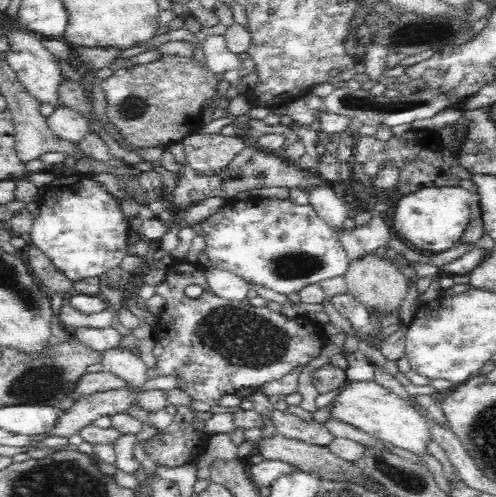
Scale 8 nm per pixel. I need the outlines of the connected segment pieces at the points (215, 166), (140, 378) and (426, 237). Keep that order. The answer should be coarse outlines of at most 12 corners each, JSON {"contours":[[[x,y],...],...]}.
{"contours":[[[194,132],[181,143],[198,176],[219,174],[248,145]],[[131,349],[100,353],[104,370],[139,388],[149,367]],[[424,187],[395,202],[392,222],[416,250],[453,248],[476,198]]]}

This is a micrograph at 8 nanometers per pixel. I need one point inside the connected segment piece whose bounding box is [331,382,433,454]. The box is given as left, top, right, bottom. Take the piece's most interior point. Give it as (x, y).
(368, 406)

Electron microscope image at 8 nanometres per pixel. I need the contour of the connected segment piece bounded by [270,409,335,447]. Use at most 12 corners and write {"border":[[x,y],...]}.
{"border":[[273,409],[276,434],[326,447],[335,437],[322,423]]}

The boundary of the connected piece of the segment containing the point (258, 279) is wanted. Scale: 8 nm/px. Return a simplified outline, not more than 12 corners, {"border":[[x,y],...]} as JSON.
{"border":[[228,200],[216,268],[286,295],[351,263],[310,204]]}

